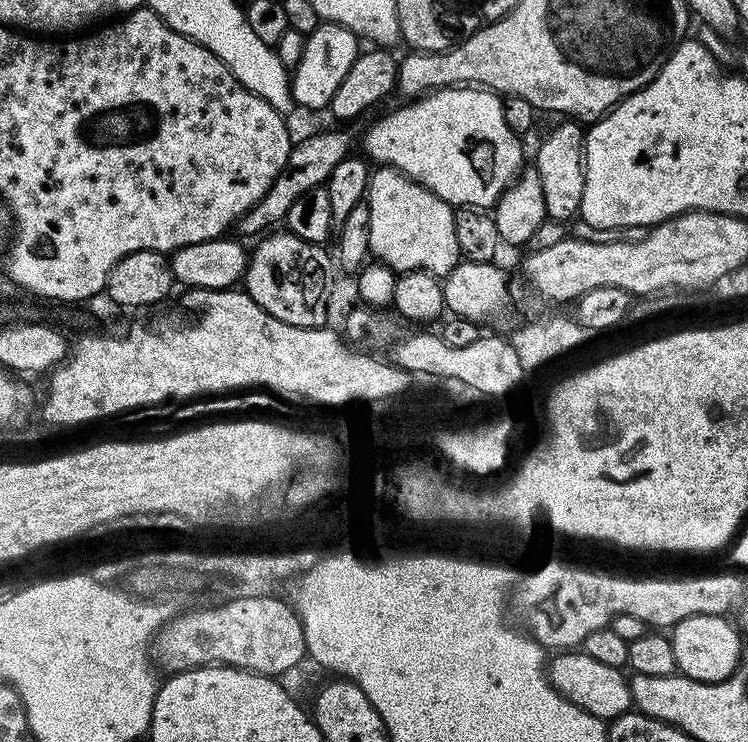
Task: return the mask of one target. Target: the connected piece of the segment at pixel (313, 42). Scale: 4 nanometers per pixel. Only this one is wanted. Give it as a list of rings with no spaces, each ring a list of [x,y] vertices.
[[[322,22],[306,37],[302,58],[290,72],[292,96],[301,109],[327,109],[331,105],[334,90],[342,86],[342,78],[346,78],[350,66],[354,66],[362,51],[361,45],[356,44],[359,44],[358,37],[343,24]]]

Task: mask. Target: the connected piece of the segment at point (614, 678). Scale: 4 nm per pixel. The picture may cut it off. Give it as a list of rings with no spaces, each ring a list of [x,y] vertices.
[[[564,650],[547,661],[548,681],[558,694],[562,694],[574,706],[594,714],[600,720],[611,722],[623,712],[632,708],[632,695],[628,685],[629,677],[614,666],[605,666],[594,658],[590,658],[582,650]]]

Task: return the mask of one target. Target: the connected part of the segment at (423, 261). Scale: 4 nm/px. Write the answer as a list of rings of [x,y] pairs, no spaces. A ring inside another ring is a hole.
[[[380,166],[368,177],[368,191],[366,203],[370,210],[370,246],[369,253],[379,263],[399,274],[401,272],[432,272],[441,278],[454,270],[456,264],[461,263],[462,257],[458,250],[458,237],[454,234],[454,218],[456,217],[453,205],[442,198],[438,198],[430,190],[426,190],[418,182],[397,172],[394,168]]]

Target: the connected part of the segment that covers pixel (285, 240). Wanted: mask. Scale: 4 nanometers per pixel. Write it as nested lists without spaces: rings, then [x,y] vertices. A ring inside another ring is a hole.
[[[272,230],[255,241],[242,281],[250,298],[274,318],[290,326],[322,328],[329,323],[334,260],[327,247],[311,244],[287,230]]]

